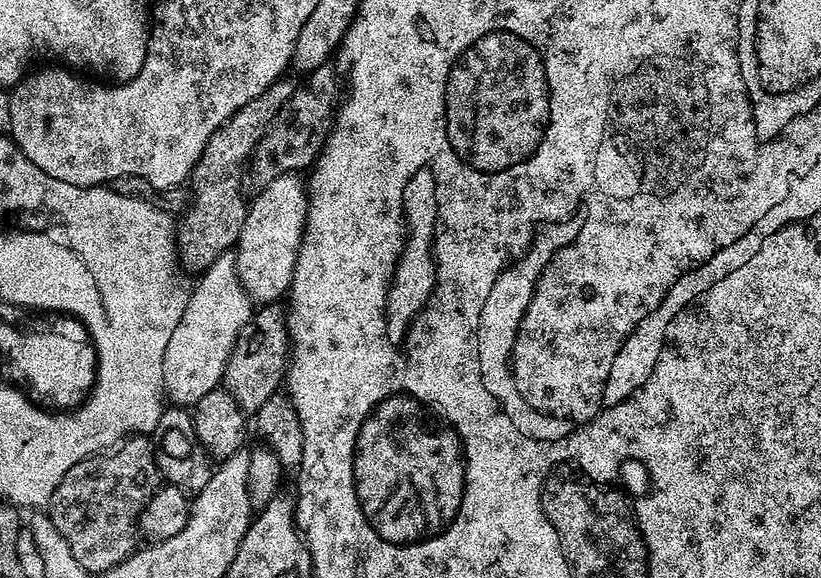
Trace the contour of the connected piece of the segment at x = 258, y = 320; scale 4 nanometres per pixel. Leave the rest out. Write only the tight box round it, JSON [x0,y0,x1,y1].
[234,303,290,410]

